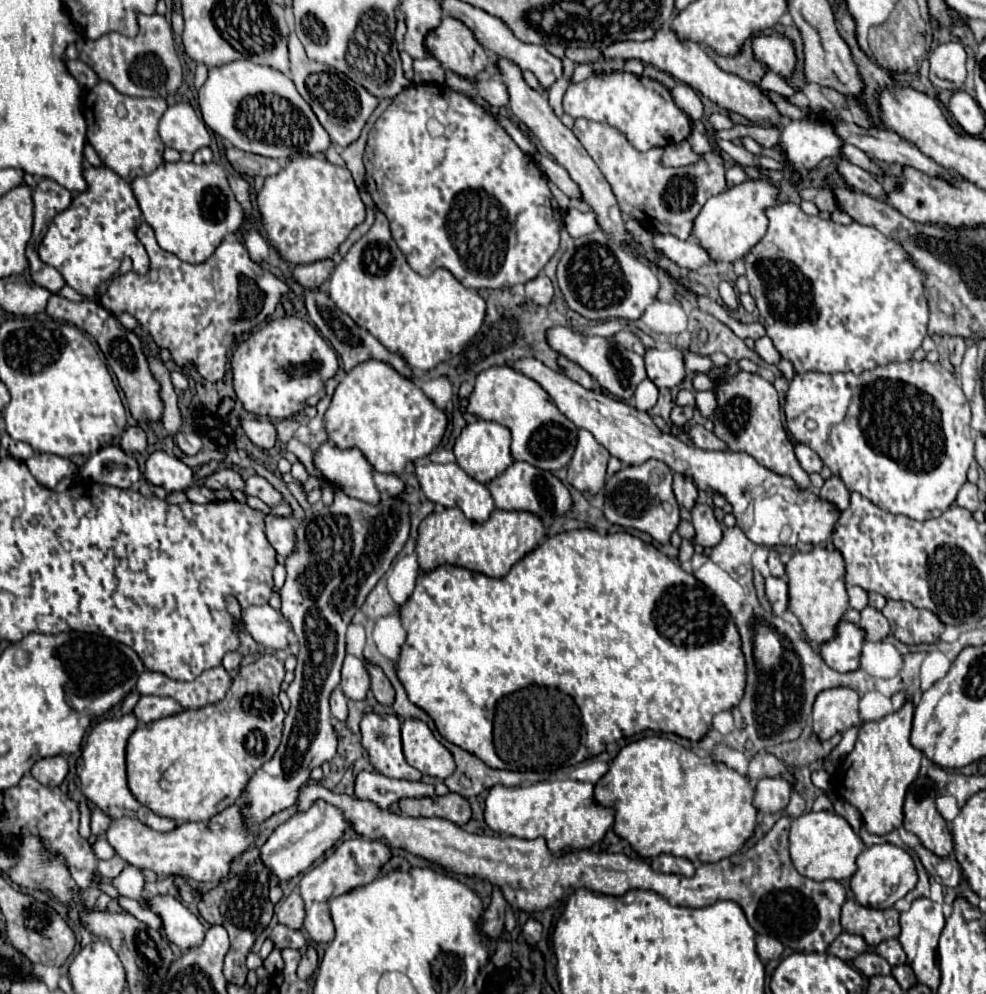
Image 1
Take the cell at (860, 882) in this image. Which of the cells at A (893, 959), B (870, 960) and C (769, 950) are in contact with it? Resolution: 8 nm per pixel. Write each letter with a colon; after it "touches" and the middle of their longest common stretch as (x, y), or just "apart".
A: apart
B: apart
C: apart

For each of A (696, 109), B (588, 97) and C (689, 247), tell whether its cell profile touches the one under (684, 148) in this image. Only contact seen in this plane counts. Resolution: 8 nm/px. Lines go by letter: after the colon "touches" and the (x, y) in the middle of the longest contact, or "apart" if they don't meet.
A: apart
B: touches (675, 143)
C: apart

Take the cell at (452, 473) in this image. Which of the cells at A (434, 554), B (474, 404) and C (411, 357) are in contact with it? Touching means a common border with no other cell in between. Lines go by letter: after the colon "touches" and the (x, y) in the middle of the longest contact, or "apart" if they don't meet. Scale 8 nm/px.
A: touches (465, 514)
B: apart
C: apart

